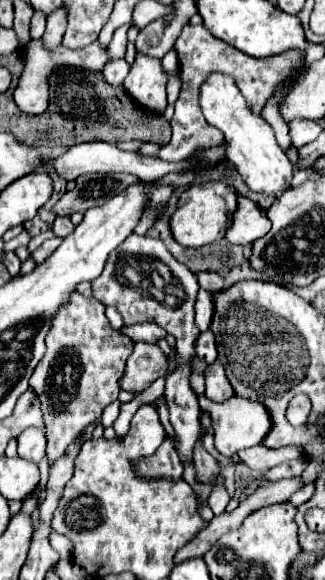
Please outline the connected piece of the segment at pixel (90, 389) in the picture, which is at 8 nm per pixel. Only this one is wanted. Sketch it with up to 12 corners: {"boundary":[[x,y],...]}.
{"boundary":[[95,298],[53,318],[31,376],[55,462],[117,400],[133,342]]}

